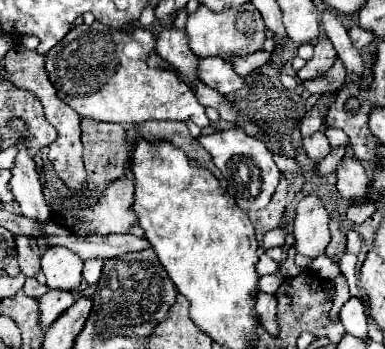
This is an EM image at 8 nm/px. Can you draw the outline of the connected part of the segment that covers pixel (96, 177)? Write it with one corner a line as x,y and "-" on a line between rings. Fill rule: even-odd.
82,118
82,144
84,144
84,164
86,164
86,202
94,202
100,190
104,190
114,178
126,174
126,142
124,142
124,126
122,124
106,124
92,118

